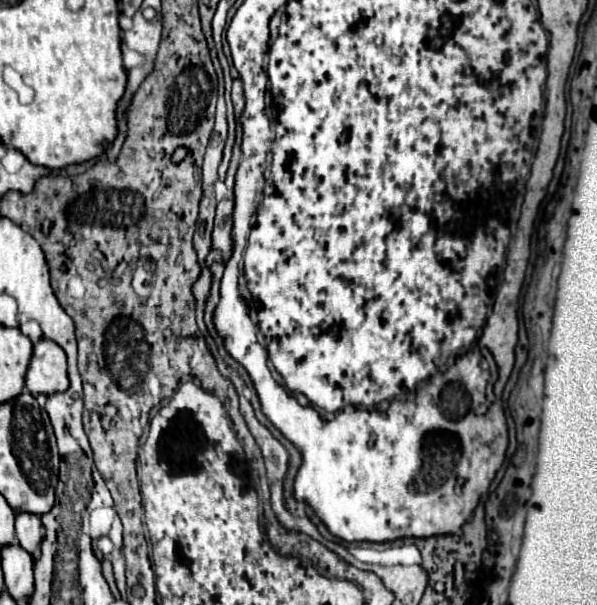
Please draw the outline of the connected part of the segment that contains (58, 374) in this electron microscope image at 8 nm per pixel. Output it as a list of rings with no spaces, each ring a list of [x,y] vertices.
[[[40,338],[34,344],[24,382],[32,394],[66,392],[68,374],[66,374],[64,350],[56,342],[48,340],[48,338]]]

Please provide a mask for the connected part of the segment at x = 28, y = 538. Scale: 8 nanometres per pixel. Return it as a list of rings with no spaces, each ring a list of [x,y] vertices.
[[[18,512],[16,514],[16,536],[18,536],[18,542],[26,548],[26,552],[36,554],[42,542],[40,516],[30,514],[30,512]]]

